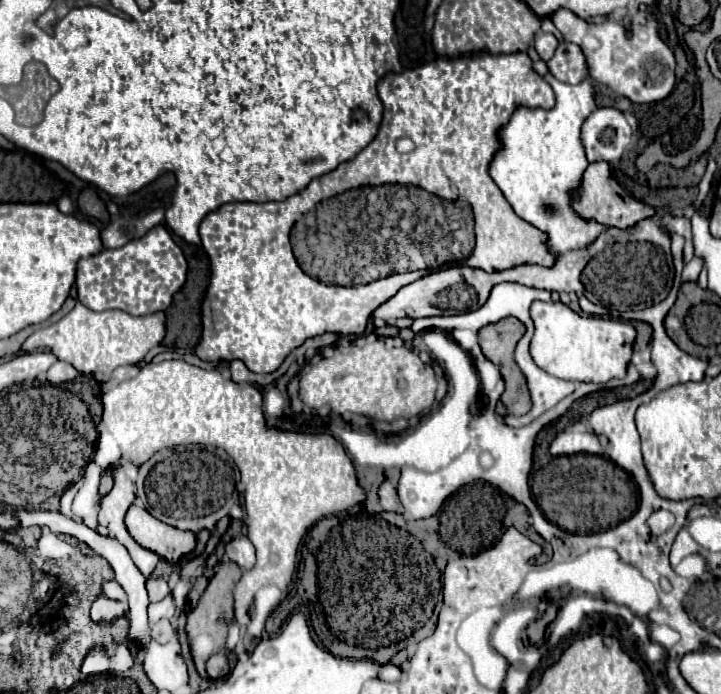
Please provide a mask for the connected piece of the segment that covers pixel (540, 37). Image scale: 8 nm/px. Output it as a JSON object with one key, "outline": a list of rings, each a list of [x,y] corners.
{"outline":[[[537,33],[537,37],[535,37],[535,49],[543,61],[549,61],[553,57],[557,45],[559,45],[559,41],[551,33]]]}

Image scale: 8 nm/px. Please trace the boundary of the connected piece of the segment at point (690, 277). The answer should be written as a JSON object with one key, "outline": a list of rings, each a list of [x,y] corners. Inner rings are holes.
{"outline":[[[699,257],[691,259],[691,261],[685,265],[685,269],[683,269],[683,281],[697,281],[701,269],[703,269],[703,261],[701,261]]]}

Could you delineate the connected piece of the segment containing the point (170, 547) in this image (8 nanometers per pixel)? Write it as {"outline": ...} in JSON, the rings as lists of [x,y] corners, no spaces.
{"outline":[[[131,505],[125,515],[125,527],[129,535],[145,549],[157,553],[169,563],[179,561],[183,555],[195,549],[195,535],[191,531],[177,531],[159,519],[153,519],[149,511]]]}

